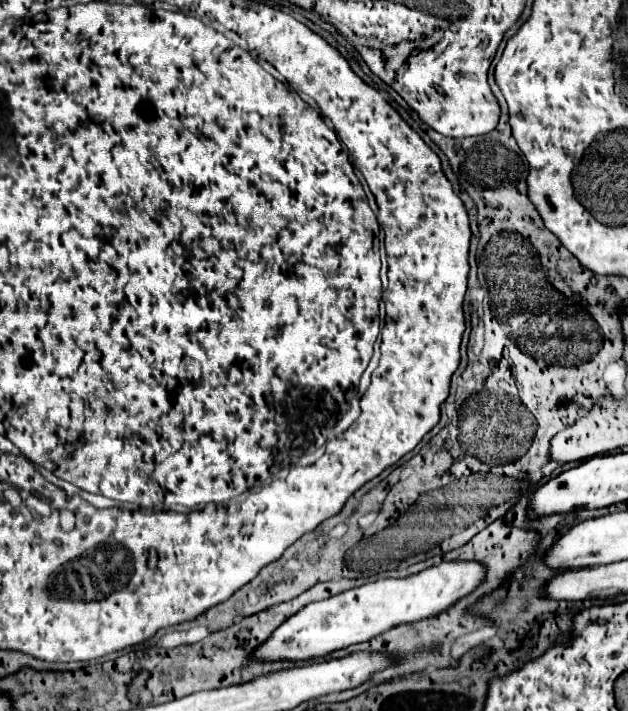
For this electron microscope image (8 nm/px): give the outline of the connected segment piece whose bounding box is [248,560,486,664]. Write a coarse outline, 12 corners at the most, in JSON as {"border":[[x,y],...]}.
{"border":[[440,562],[312,602],[250,662],[312,660],[472,592],[486,568]]}

